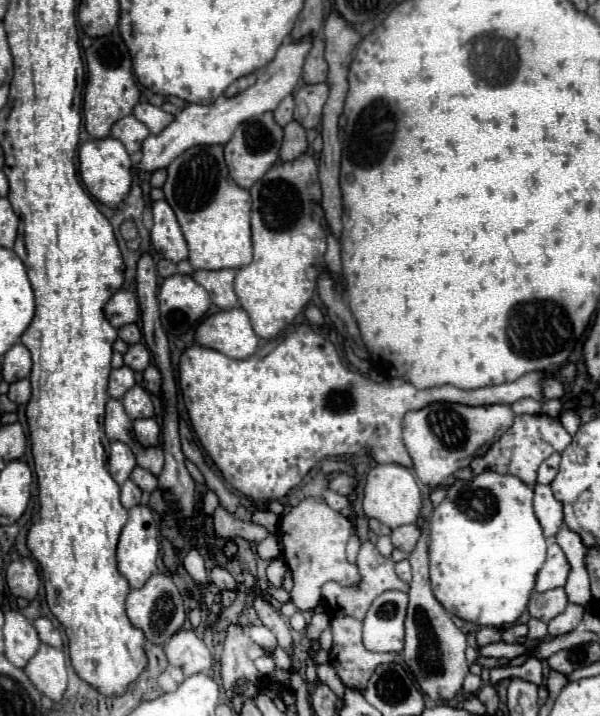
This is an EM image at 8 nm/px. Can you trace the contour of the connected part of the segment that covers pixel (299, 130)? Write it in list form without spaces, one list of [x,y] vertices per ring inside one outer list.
[[[289,122],[285,128],[285,138],[281,146],[281,160],[289,162],[307,150],[307,132],[299,122]]]

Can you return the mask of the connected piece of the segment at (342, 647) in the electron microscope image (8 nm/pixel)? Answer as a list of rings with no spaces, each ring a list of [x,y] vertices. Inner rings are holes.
[[[351,616],[333,618],[333,648],[329,664],[347,688],[363,692],[379,664],[389,664],[397,654],[369,652],[361,642],[361,622]]]

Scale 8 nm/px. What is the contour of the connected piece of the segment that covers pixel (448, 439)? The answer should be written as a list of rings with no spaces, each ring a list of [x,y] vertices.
[[[437,402],[417,412],[407,412],[403,418],[403,440],[413,460],[417,478],[431,490],[439,488],[447,476],[471,464],[487,446],[495,442],[497,430],[509,430],[513,424],[513,410],[505,404],[493,406],[463,406]]]

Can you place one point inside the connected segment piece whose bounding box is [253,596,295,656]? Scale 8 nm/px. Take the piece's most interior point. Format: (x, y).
(267, 615)

